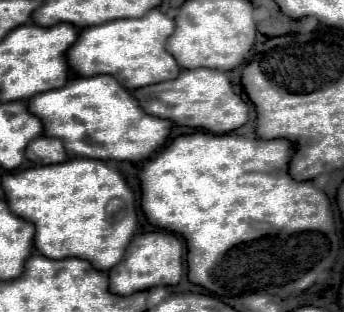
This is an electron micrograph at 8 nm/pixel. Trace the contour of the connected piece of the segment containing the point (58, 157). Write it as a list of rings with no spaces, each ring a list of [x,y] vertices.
[[[39,136],[25,148],[25,156],[35,164],[57,164],[65,162],[67,154],[63,148],[63,142],[59,138]]]

